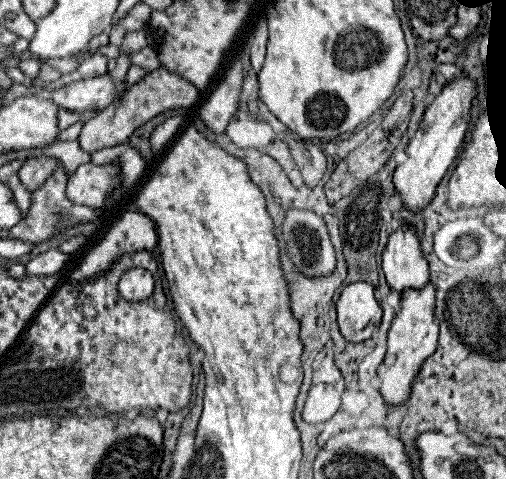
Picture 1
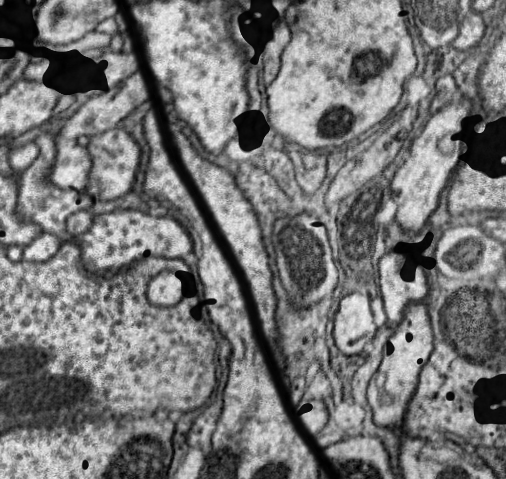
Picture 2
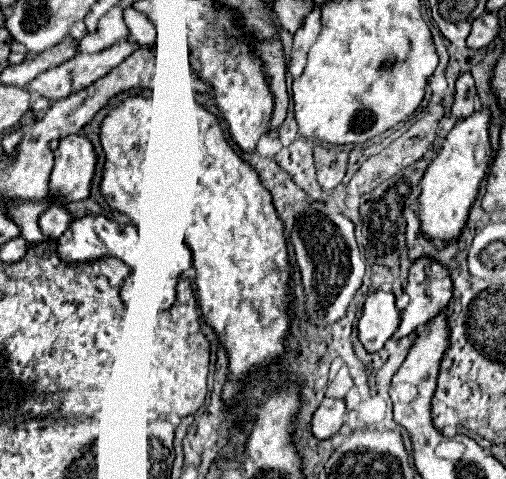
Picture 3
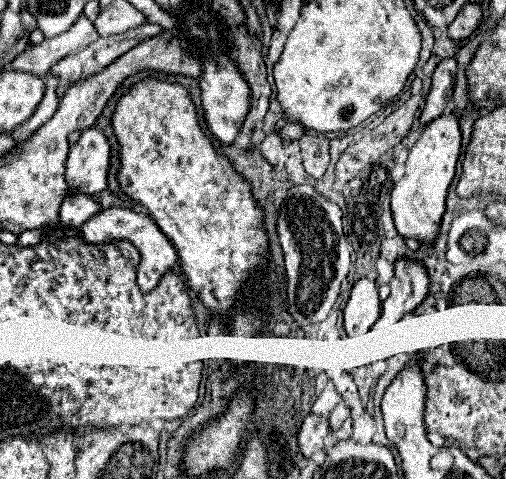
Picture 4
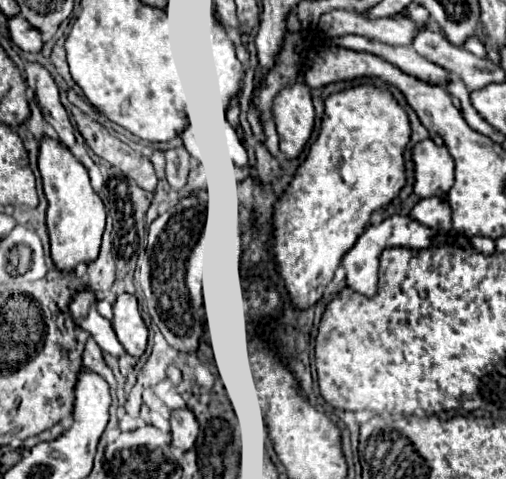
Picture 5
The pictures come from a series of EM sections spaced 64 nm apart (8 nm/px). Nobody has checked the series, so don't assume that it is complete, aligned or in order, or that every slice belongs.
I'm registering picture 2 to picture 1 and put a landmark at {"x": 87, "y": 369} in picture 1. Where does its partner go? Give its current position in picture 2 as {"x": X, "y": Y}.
{"x": 106, "y": 374}

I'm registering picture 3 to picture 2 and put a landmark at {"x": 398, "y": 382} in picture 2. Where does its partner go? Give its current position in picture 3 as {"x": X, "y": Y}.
{"x": 421, "y": 377}

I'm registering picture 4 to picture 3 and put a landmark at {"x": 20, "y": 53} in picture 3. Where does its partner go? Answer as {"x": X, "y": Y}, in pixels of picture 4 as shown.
{"x": 33, "y": 39}

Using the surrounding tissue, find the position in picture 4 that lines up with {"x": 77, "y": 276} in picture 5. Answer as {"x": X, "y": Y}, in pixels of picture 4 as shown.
{"x": 415, "y": 261}

